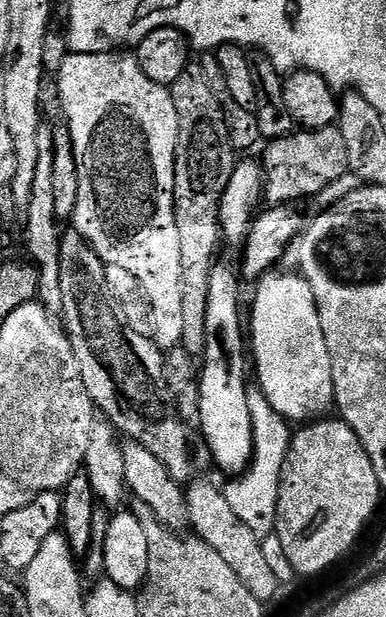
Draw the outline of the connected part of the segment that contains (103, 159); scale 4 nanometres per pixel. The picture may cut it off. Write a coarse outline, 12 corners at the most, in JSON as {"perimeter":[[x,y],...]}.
{"perimeter":[[135,53],[55,75],[71,225],[182,340],[173,91]]}

